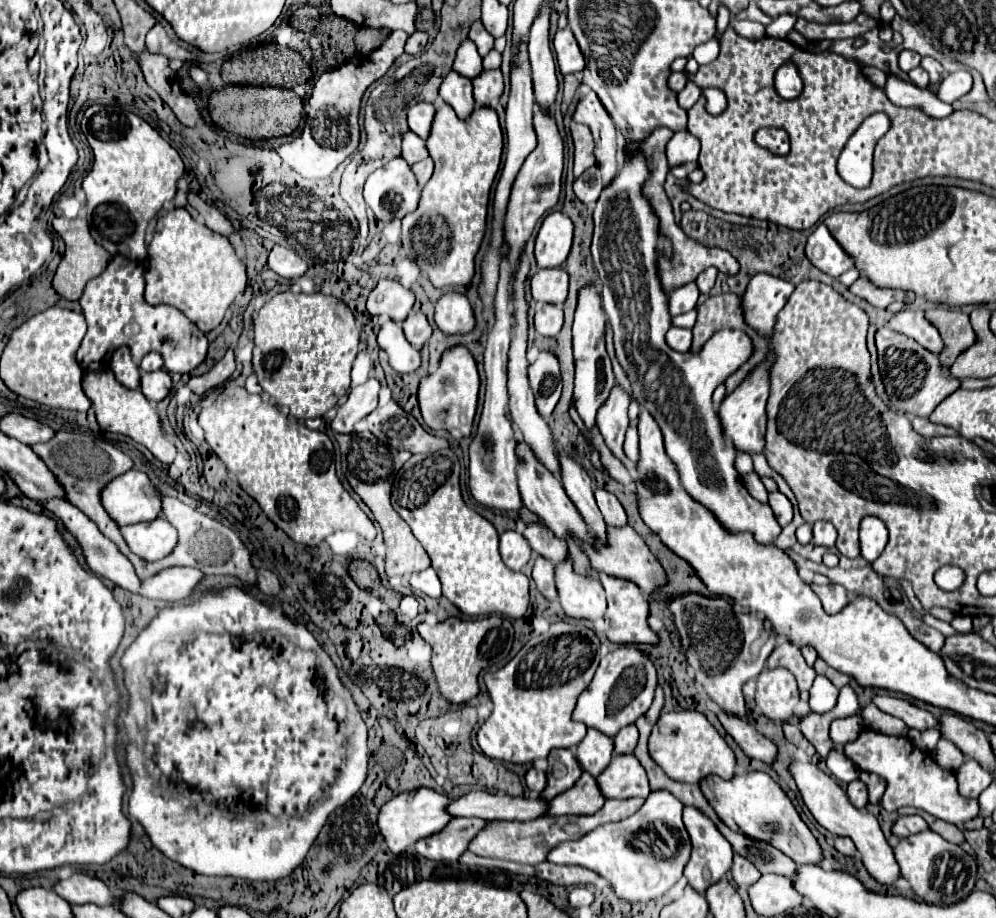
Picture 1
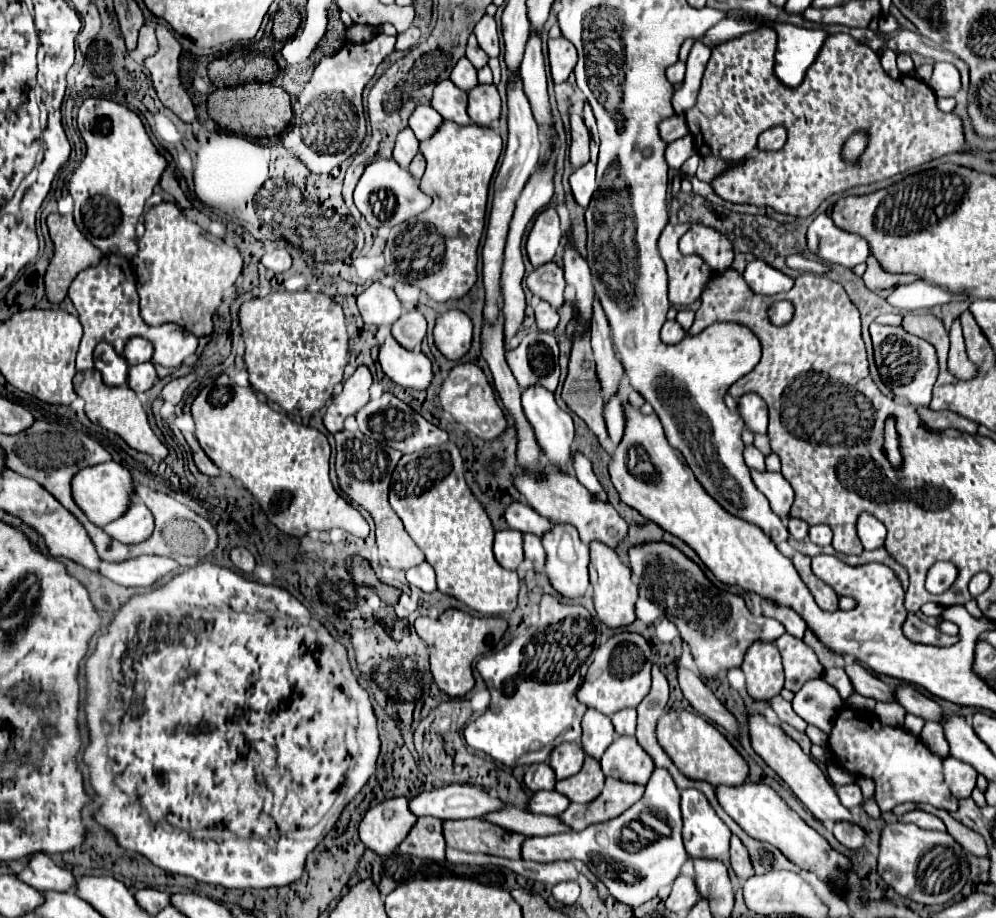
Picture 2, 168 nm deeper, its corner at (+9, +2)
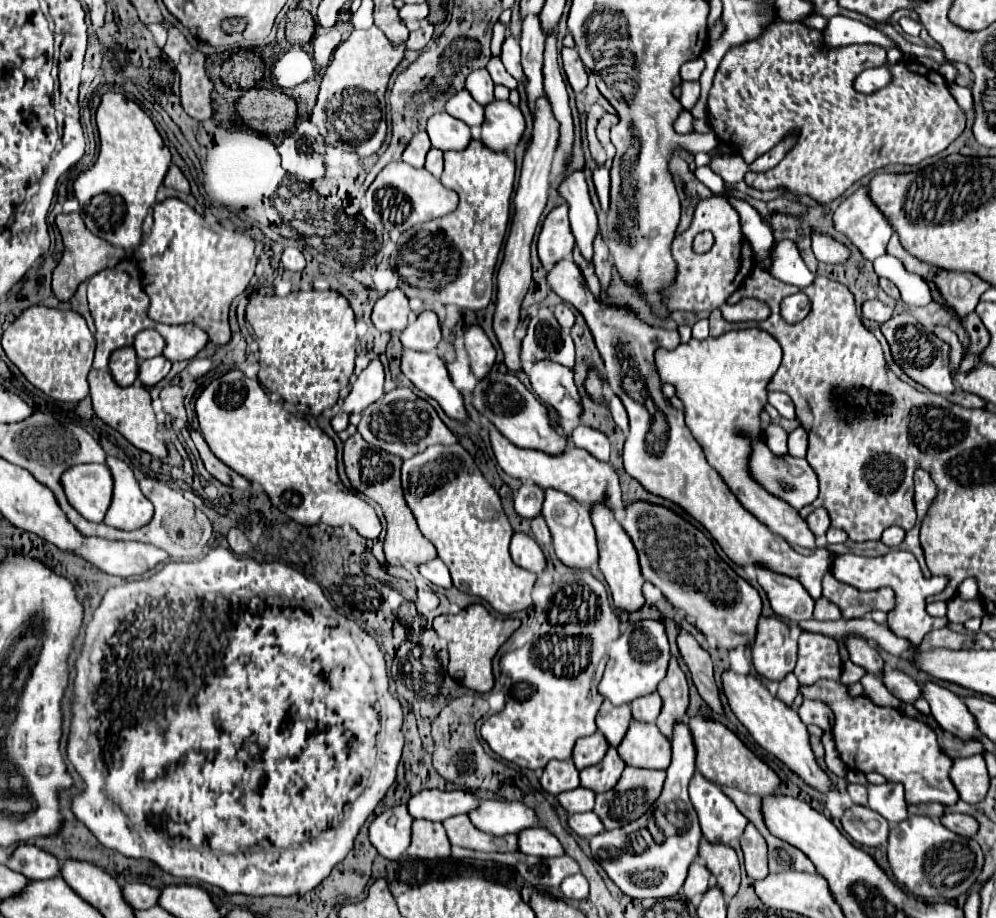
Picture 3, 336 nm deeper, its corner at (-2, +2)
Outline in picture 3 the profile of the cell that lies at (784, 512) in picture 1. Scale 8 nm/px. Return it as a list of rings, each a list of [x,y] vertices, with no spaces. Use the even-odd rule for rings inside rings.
[[[756,434],[752,436],[750,440],[750,446],[752,446],[752,452],[750,452],[750,458],[748,458],[748,470],[752,474],[752,478],[762,486],[766,488],[772,496],[788,502],[792,508],[800,510],[804,508],[806,504],[812,504],[818,496],[818,476],[814,474],[812,466],[806,462],[806,458],[794,458],[790,454],[786,456],[776,456],[764,442],[764,436],[762,434]]]

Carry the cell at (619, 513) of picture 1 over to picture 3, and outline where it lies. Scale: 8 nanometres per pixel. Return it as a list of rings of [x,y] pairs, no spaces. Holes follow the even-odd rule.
[[[578,426],[572,434],[572,440],[578,448],[588,450],[590,454],[594,454],[598,460],[608,460],[610,458],[610,440],[606,438],[604,432],[590,428],[590,426]]]

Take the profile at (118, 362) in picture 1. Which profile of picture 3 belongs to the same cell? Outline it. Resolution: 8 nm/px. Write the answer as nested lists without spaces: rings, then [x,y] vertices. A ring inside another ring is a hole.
[[[124,346],[112,352],[110,372],[120,386],[132,386],[138,376],[138,358],[132,346]]]

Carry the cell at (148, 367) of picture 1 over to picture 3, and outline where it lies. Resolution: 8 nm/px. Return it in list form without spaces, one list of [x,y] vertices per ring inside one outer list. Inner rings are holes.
[[[142,330],[134,342],[136,354],[140,360],[160,356],[164,350],[164,338],[156,330]]]

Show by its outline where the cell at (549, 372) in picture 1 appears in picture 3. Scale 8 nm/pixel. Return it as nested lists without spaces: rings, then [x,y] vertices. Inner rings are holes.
[[[540,308],[532,314],[520,344],[520,358],[526,366],[538,360],[554,360],[574,368],[574,342],[570,334],[562,330],[550,308]]]

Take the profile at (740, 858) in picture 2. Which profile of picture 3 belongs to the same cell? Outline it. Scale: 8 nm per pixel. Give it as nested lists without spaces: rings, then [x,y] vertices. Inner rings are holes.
[[[748,822],[742,838],[740,838],[740,846],[744,852],[744,864],[746,864],[746,872],[750,878],[754,880],[762,880],[768,876],[768,860],[766,860],[766,840],[762,838],[762,834],[756,830],[756,826],[752,822]]]

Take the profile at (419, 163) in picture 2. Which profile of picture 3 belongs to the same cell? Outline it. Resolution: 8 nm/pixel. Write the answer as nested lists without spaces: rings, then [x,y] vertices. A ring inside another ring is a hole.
[[[430,148],[430,152],[428,152],[428,156],[426,156],[426,170],[434,176],[434,178],[440,178],[440,174],[442,174],[442,168],[444,168],[444,162],[442,162],[442,150],[438,150],[438,148]]]

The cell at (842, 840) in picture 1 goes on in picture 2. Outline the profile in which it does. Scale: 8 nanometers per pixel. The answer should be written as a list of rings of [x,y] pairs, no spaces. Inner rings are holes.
[[[837,822],[833,828],[833,836],[851,850],[857,850],[863,846],[863,838],[865,838],[865,830],[855,826],[855,824],[847,824],[847,822]]]

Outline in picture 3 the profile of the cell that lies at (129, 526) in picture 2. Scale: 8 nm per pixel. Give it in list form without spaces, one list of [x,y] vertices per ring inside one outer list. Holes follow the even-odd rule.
[[[114,456],[106,458],[106,466],[114,478],[114,494],[104,524],[120,530],[134,530],[148,524],[154,514],[154,506],[140,492],[130,466]]]

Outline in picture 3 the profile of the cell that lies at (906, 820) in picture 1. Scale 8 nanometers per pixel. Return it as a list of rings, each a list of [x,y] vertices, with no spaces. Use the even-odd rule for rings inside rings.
[[[944,814],[940,818],[940,822],[950,828],[952,832],[956,834],[962,834],[962,836],[974,836],[980,828],[978,820],[974,816],[968,816],[968,814]]]

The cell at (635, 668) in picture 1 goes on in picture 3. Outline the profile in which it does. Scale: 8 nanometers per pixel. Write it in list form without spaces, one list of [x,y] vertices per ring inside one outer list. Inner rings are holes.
[[[640,620],[628,626],[620,634],[620,638],[612,644],[610,662],[606,666],[598,690],[614,706],[632,702],[634,698],[640,698],[644,694],[652,694],[656,692],[658,682],[666,676],[668,660],[670,660],[670,646],[668,646],[664,624],[660,620]]]

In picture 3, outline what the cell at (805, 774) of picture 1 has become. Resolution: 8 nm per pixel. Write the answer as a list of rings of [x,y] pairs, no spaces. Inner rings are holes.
[[[724,670],[722,686],[724,686],[724,694],[728,698],[732,712],[736,714],[736,718],[742,722],[742,726],[750,732],[750,736],[762,748],[766,748],[770,754],[774,754],[778,760],[782,760],[792,772],[796,772],[800,778],[804,778],[806,784],[818,788],[820,792],[830,790],[830,778],[816,764],[814,752],[810,748],[810,742],[808,742],[810,736],[806,732],[806,724],[798,718],[798,712],[792,710],[792,706],[774,698],[768,692],[768,688],[760,682],[760,678],[754,674],[736,674],[734,670]]]

